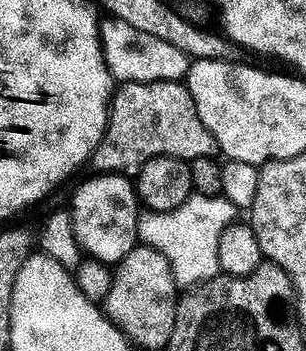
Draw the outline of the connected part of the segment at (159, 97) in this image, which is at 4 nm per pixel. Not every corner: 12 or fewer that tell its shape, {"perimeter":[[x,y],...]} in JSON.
{"perimeter":[[119,86],[97,174],[216,157],[187,86]]}

